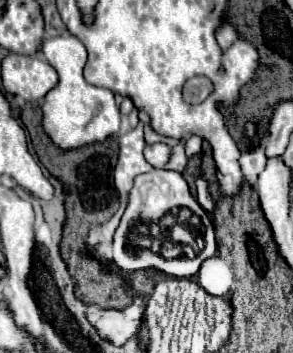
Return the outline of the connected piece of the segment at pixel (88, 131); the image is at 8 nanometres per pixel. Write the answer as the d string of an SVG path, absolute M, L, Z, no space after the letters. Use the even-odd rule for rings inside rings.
M50 37L42 43L42 55L60 77L58 85L46 95L46 103L42 105L42 127L52 141L62 149L76 149L118 135L120 109L114 101L114 93L106 87L90 85L82 75L86 63L84 43L76 37Z

